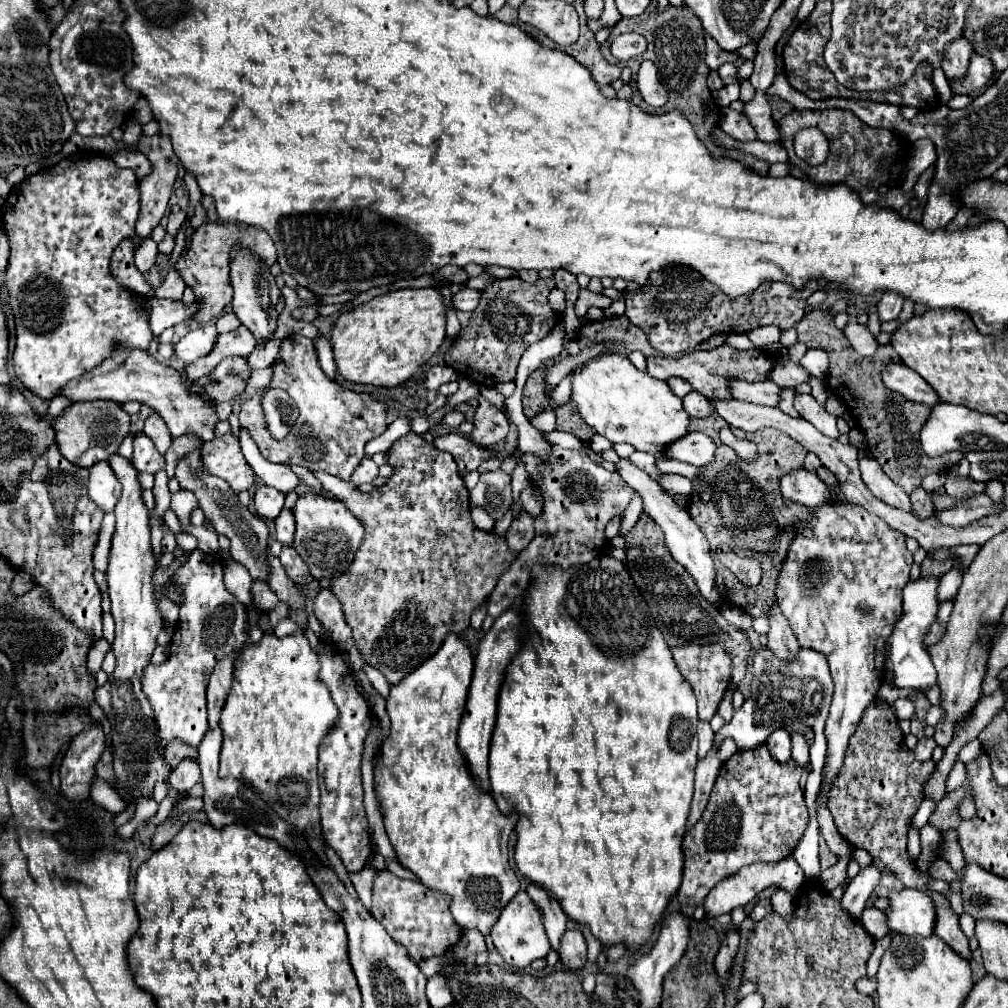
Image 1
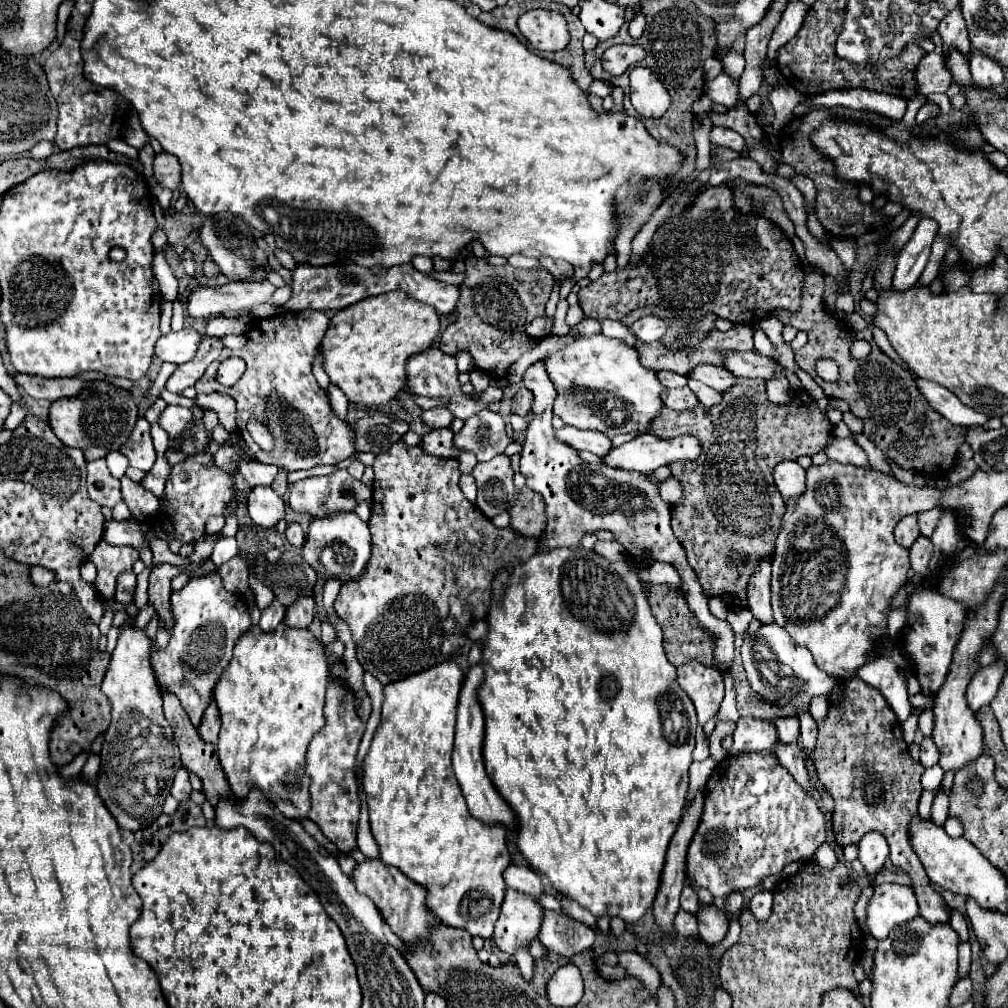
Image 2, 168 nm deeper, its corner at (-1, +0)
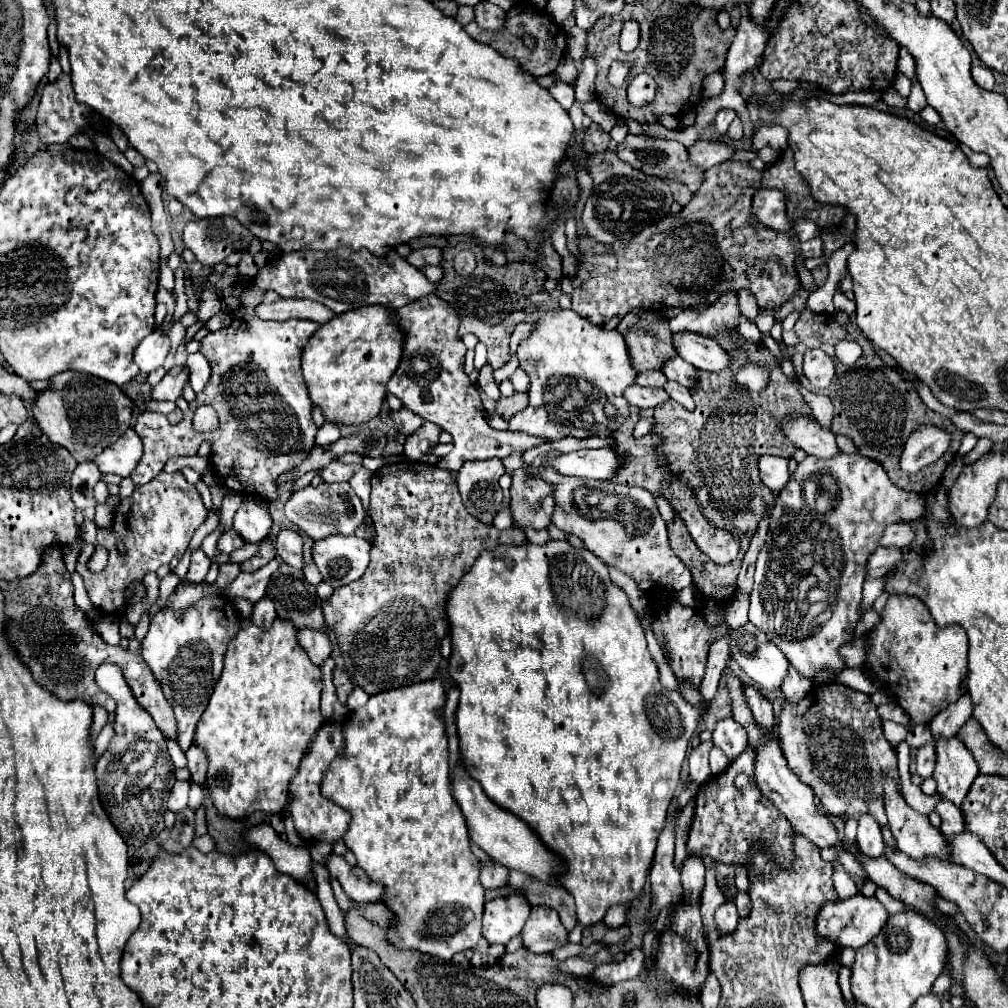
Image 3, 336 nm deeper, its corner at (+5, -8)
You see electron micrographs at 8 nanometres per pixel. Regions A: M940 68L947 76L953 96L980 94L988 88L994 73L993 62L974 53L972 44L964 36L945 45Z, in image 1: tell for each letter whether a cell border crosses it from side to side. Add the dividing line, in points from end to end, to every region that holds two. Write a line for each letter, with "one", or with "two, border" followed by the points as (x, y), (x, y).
A: two, border (973, 51), (964, 75), (958, 79), (948, 80)

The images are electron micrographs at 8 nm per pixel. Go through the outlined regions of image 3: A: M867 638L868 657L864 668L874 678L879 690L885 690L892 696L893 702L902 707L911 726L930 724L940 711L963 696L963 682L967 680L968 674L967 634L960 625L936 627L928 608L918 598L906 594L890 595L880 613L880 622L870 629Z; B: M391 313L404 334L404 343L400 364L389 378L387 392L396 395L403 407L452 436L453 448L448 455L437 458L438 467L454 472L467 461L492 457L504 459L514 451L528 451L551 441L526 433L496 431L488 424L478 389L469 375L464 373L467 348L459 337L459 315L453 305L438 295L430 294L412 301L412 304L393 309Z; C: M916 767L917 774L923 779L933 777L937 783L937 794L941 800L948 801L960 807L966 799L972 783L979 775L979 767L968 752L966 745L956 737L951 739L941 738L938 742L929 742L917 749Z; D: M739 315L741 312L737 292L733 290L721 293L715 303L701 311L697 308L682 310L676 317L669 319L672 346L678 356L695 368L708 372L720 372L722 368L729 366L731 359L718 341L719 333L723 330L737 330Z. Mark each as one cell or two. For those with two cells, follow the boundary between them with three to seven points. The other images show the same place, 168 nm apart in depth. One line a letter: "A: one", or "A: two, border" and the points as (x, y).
A: one
B: one
C: two, border (935, 742), (935, 759), (933, 776)
D: two, border (671, 332), (682, 329), (693, 330), (717, 339)

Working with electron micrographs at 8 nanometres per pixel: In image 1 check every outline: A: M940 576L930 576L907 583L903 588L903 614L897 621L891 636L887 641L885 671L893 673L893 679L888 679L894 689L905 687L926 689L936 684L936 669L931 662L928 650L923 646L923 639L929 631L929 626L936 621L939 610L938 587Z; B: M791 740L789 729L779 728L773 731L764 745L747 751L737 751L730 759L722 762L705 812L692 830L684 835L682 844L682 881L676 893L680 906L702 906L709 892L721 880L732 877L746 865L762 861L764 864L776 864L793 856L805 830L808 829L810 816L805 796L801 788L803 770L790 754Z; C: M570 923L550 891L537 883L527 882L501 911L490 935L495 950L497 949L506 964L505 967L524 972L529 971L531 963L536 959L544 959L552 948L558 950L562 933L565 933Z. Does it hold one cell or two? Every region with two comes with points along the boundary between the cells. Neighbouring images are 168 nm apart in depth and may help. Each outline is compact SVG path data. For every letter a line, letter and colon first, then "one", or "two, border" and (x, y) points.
A: one
B: two, border (765, 744), (768, 752), (775, 759), (784, 762), (790, 758)
C: two, border (523, 888), (541, 917), (551, 948)

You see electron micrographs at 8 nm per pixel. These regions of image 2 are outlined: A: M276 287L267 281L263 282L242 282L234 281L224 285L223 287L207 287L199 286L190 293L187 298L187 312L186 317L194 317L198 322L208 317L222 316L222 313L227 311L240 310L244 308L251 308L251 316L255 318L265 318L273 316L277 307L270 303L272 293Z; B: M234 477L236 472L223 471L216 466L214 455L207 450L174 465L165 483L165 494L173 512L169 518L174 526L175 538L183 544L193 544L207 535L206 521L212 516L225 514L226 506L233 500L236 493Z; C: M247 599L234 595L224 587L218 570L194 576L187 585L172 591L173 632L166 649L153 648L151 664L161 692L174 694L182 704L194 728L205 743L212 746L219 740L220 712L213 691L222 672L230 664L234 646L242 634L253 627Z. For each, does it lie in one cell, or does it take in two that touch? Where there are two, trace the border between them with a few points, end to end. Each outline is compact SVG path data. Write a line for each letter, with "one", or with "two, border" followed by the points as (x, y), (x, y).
A: one
B: one
C: two, border (212, 698), (205, 708), (197, 728)

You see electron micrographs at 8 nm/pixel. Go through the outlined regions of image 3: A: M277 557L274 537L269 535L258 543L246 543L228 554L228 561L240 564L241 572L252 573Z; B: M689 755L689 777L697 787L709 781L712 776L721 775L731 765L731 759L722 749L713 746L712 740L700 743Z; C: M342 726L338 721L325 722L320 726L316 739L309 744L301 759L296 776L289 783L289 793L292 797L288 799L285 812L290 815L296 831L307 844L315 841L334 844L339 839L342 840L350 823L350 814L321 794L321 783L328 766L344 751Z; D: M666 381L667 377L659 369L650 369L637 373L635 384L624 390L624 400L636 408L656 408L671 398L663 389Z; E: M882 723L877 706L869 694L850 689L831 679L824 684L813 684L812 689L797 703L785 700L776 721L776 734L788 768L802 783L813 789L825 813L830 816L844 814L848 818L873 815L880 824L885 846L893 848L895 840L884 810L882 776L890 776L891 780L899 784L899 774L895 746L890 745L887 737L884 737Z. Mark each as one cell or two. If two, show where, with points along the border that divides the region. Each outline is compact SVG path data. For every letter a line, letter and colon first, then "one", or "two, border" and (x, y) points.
A: two, border (260, 542), (252, 556), (238, 563)
B: two, border (712, 745), (708, 754), (708, 763), (713, 775)
C: one
D: two, border (635, 384), (649, 386), (662, 388)
E: one

